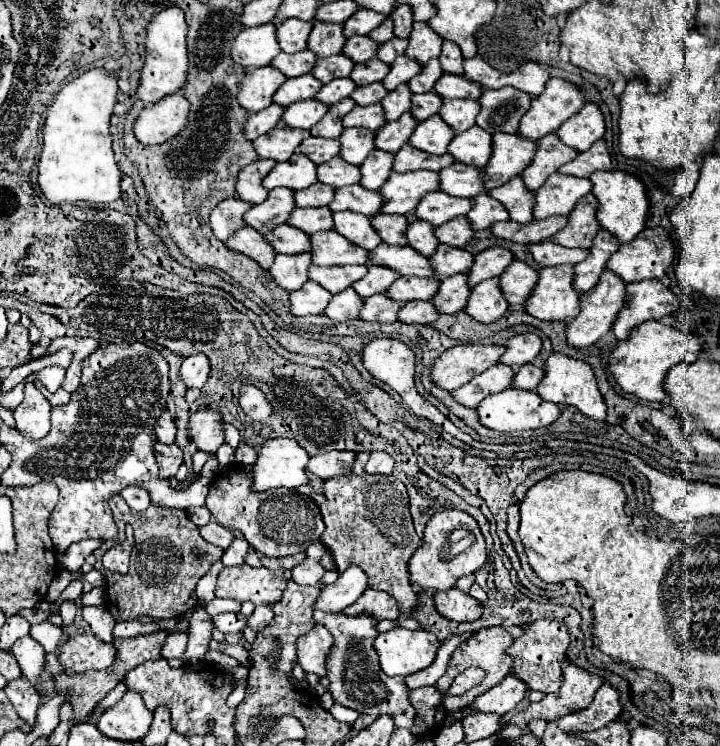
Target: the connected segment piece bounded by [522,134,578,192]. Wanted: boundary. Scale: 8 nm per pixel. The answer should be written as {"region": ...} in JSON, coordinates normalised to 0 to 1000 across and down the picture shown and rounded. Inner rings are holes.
{"region":[[[761,180],[744,190],[744,206],[733,225],[725,231],[725,241],[733,249],[733,255],[744,257],[764,233],[769,233],[778,223],[797,214],[803,209],[800,201],[783,196],[772,180]]]}

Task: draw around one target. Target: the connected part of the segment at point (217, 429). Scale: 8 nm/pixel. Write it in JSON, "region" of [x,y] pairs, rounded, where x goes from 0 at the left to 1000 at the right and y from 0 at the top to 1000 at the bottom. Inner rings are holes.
{"region":[[[281,547],[261,563],[261,587],[275,603],[297,609],[311,592],[311,576],[306,555],[294,547]]]}

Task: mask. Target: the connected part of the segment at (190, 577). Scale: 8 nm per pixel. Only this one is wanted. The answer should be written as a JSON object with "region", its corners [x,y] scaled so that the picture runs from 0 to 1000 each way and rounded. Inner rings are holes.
{"region":[[[156,665],[153,668],[153,681],[158,686],[158,700],[164,708],[172,708],[175,702],[181,702],[186,708],[186,718],[189,718],[189,729],[183,737],[183,753],[181,753],[181,767],[175,769],[161,769],[153,764],[142,764],[144,775],[147,775],[147,815],[156,823],[156,828],[161,834],[172,834],[172,831],[183,831],[192,826],[208,826],[217,831],[236,831],[236,828],[253,828],[261,818],[272,815],[278,807],[272,802],[272,783],[275,777],[292,764],[292,759],[297,753],[303,753],[311,743],[311,737],[306,737],[303,732],[294,732],[289,727],[283,727],[283,721],[278,721],[275,705],[261,694],[258,684],[242,684],[242,681],[225,681],[225,678],[206,678],[203,686],[189,686],[181,684],[178,676],[169,670],[169,665]],[[275,732],[286,740],[286,745],[281,751],[269,748],[267,735]]]}

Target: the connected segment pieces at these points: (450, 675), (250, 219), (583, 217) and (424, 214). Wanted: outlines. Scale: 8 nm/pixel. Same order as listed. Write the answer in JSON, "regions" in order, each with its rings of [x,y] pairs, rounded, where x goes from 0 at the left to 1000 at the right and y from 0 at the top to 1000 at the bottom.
{"regions":[[[[678,842],[678,845],[664,845],[664,847],[658,847],[644,863],[636,866],[636,871],[631,871],[631,877],[625,879],[619,903],[617,903],[617,906],[608,912],[608,917],[606,917],[606,922],[608,922],[611,928],[622,925],[622,920],[628,917],[628,912],[631,912],[639,901],[644,901],[647,895],[653,895],[653,893],[669,895],[669,898],[675,901],[675,909],[672,909],[664,920],[658,920],[656,925],[644,928],[642,933],[619,933],[619,936],[617,936],[617,949],[619,949],[622,954],[631,954],[631,952],[639,952],[639,949],[650,946],[664,930],[672,930],[672,928],[681,925],[683,920],[689,920],[700,906],[706,906],[706,898],[711,895],[711,882],[706,882],[706,879],[700,877],[700,871],[703,871],[708,863],[711,863],[711,853],[708,853],[700,842]]],[[[381,252],[372,257],[372,265],[364,273],[350,276],[339,287],[339,300],[353,306],[361,314],[369,314],[381,308],[383,303],[394,300],[400,295],[400,287],[411,279],[406,271],[406,255],[389,255]]],[[[814,260],[800,271],[794,287],[789,287],[789,300],[769,314],[764,322],[783,332],[817,332],[833,303],[828,303],[828,265]]],[[[606,255],[606,257],[592,260],[581,271],[575,287],[600,303],[614,303],[617,298],[622,298],[633,290],[650,287],[653,279],[656,279],[653,265],[633,265],[633,263],[625,263],[625,260]]]]}

